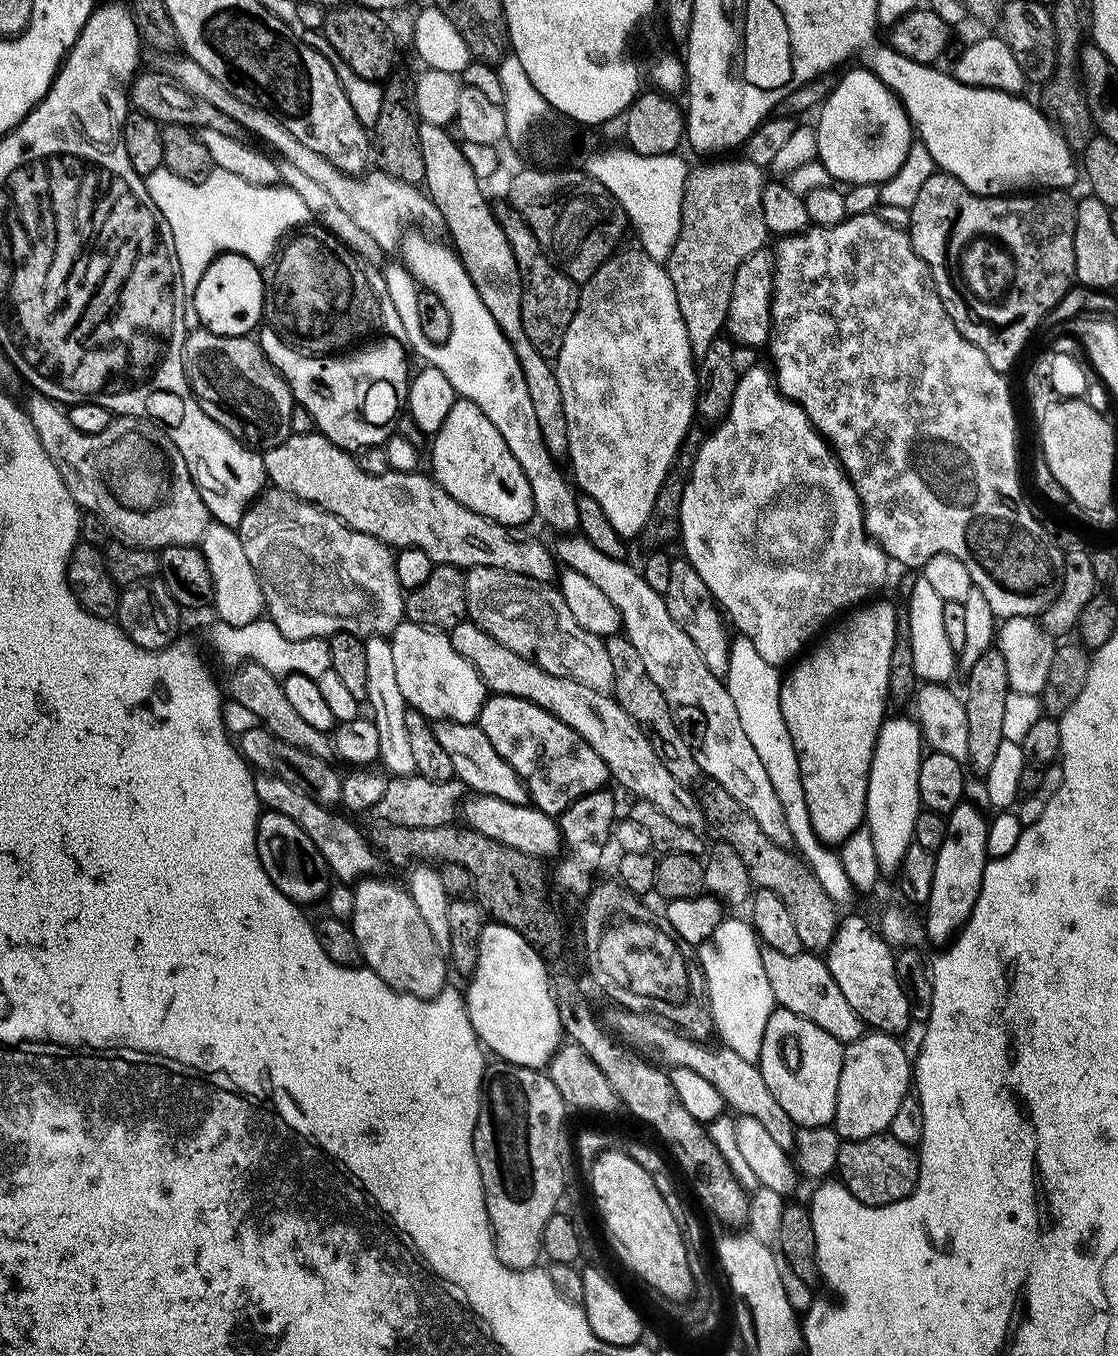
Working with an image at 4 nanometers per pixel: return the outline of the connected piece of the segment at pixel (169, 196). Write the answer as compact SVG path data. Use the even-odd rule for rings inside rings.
M161 166L144 177L146 190L154 198L154 206L162 210L170 230L171 251L182 270L182 278L195 286L210 262L226 252L237 252L258 266L267 265L281 243L280 224L294 228L311 221L312 215L304 200L285 185L251 184L229 172L209 171L202 180L183 180ZM280 208L280 216L272 212Z

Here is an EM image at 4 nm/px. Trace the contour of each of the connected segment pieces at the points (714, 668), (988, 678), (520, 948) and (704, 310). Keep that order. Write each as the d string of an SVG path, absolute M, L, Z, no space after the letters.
M687 558L673 559L670 566L670 590L666 594L666 599L670 618L674 618L682 634L686 634L690 642L694 642L698 654L702 654L702 662L706 662L706 670L710 670L710 674L715 676L727 677L728 659L732 649L730 635L728 636L727 630L724 629L725 621L722 619L721 609L714 603L706 582L698 578L698 570L694 570L694 566Z
M993 646L974 662L974 666L967 669L968 689L962 692L964 709L966 710L966 727L969 732L970 754L967 763L977 774L983 774L990 770L994 763L998 746L1002 746L1005 740L1002 732L1002 724L1005 719L1006 700L1010 689L1008 675L1006 674L1006 658L1002 658L1000 649Z
M485 923L480 931L480 941L476 944L477 964L467 981L468 992L463 993L464 1003L468 1006L468 1017L477 1041L493 1057L523 1068L543 1069L552 1059L553 1053L562 1043L560 1015L556 1006L553 985L548 984L548 972L544 969L544 960L534 947L533 941L505 924Z
M716 158L713 164L700 164L689 171L681 204L681 232L666 262L696 358L706 354L710 344L725 331L732 279L738 266L754 250L765 247L764 239L770 236L762 214L765 169L746 158L728 159L732 158Z

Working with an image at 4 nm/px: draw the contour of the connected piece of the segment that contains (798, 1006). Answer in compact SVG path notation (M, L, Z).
M761 947L762 970L766 970L766 979L770 982L770 990L774 994L777 1005L826 1030L842 1042L851 1042L863 1036L866 1025L857 1014L855 1008L846 1002L842 990L838 990L838 982L830 974L827 963L819 955L802 951L791 956L778 954L778 950Z

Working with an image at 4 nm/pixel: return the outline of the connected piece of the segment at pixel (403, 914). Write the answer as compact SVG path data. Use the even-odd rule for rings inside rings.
M365 878L355 885L354 888L354 908L350 927L352 933L356 935L356 941L360 947L360 954L363 963L371 968L373 972L380 975L391 988L398 992L405 992L411 996L437 996L441 990L449 983L449 965L446 963L445 953L434 942L426 922L422 922L422 914L418 914L418 906L414 906L412 895L407 887L391 884L388 880L381 878ZM368 924L384 924L377 932L372 932L368 936Z

